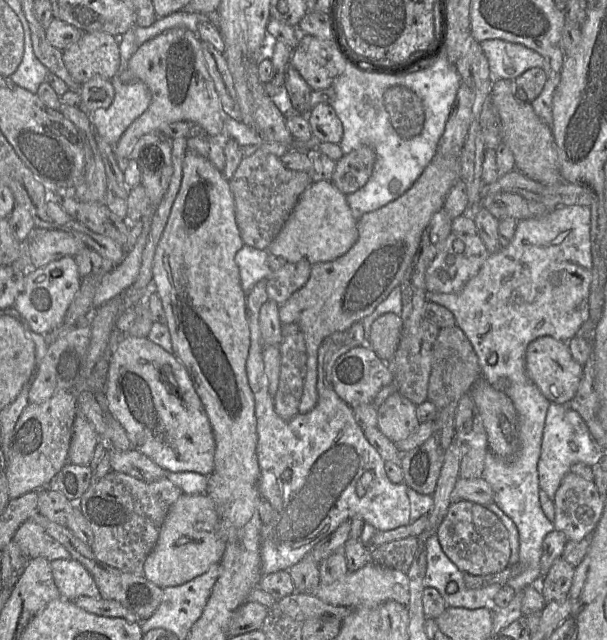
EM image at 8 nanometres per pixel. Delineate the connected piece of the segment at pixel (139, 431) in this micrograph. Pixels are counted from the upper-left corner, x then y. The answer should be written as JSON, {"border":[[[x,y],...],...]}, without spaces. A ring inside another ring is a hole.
{"border":[[[121,336],[110,356],[104,395],[107,408],[125,429],[133,449],[167,472],[196,472],[209,476],[214,470],[215,439],[203,404],[185,366],[147,337]]]}

